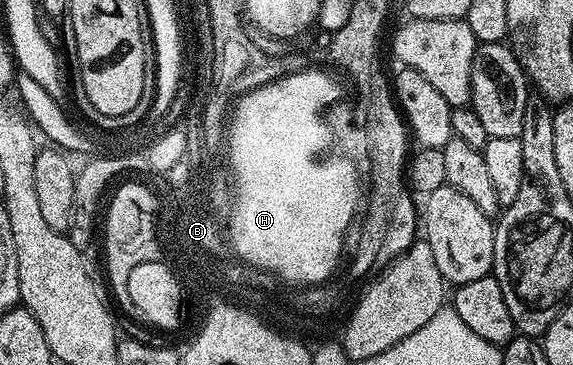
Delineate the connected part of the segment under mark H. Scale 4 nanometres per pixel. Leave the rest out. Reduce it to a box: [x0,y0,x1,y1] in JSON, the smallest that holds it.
[227,70,359,284]

